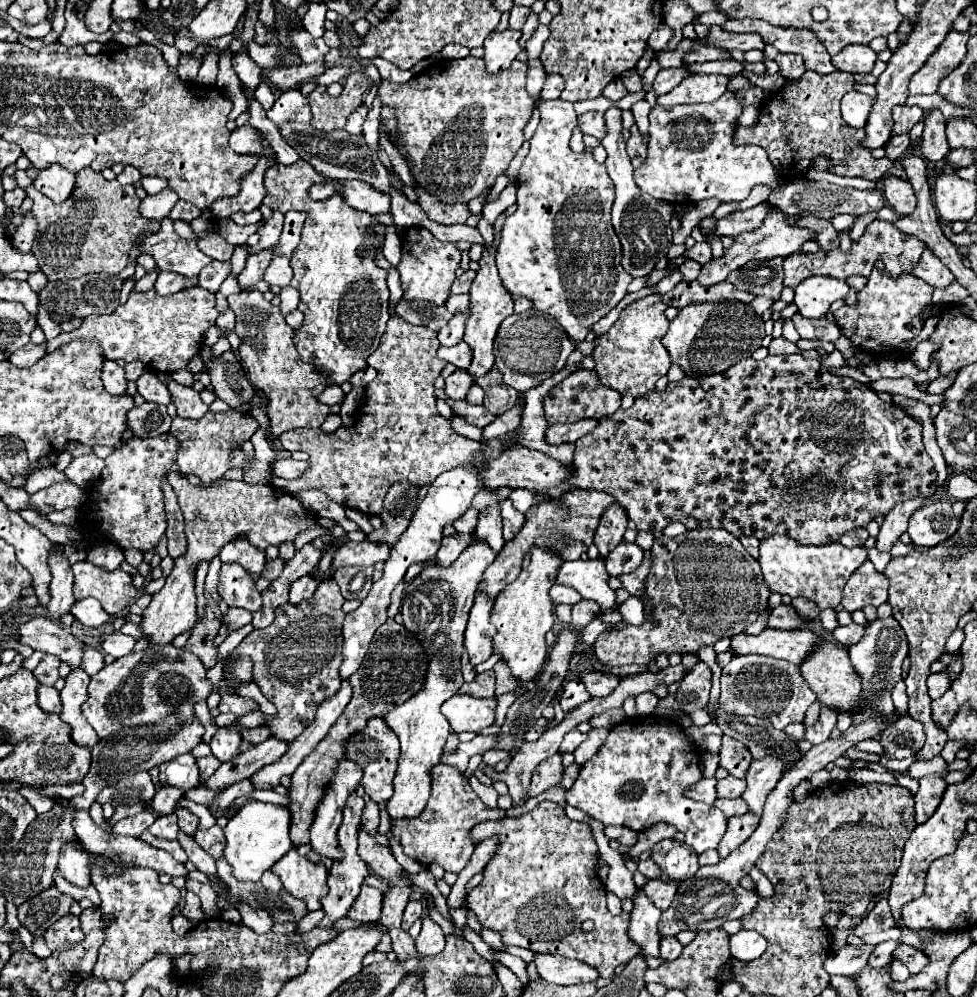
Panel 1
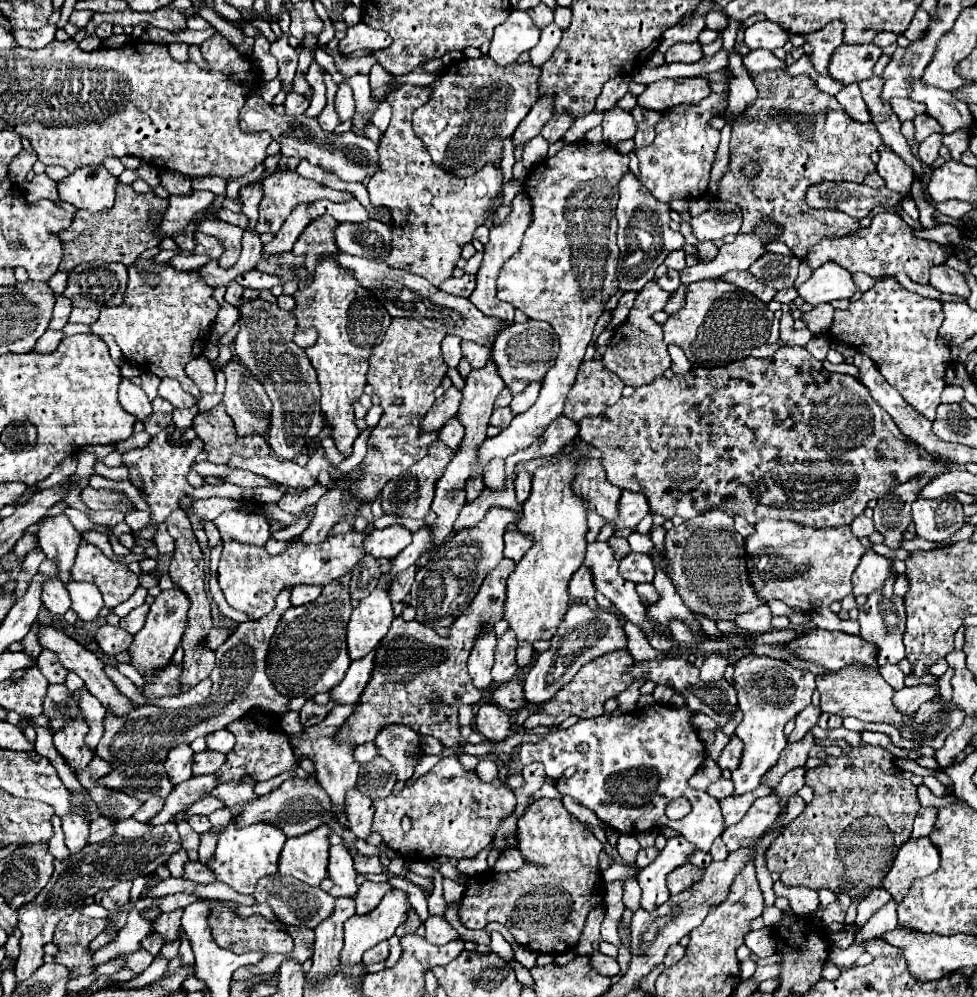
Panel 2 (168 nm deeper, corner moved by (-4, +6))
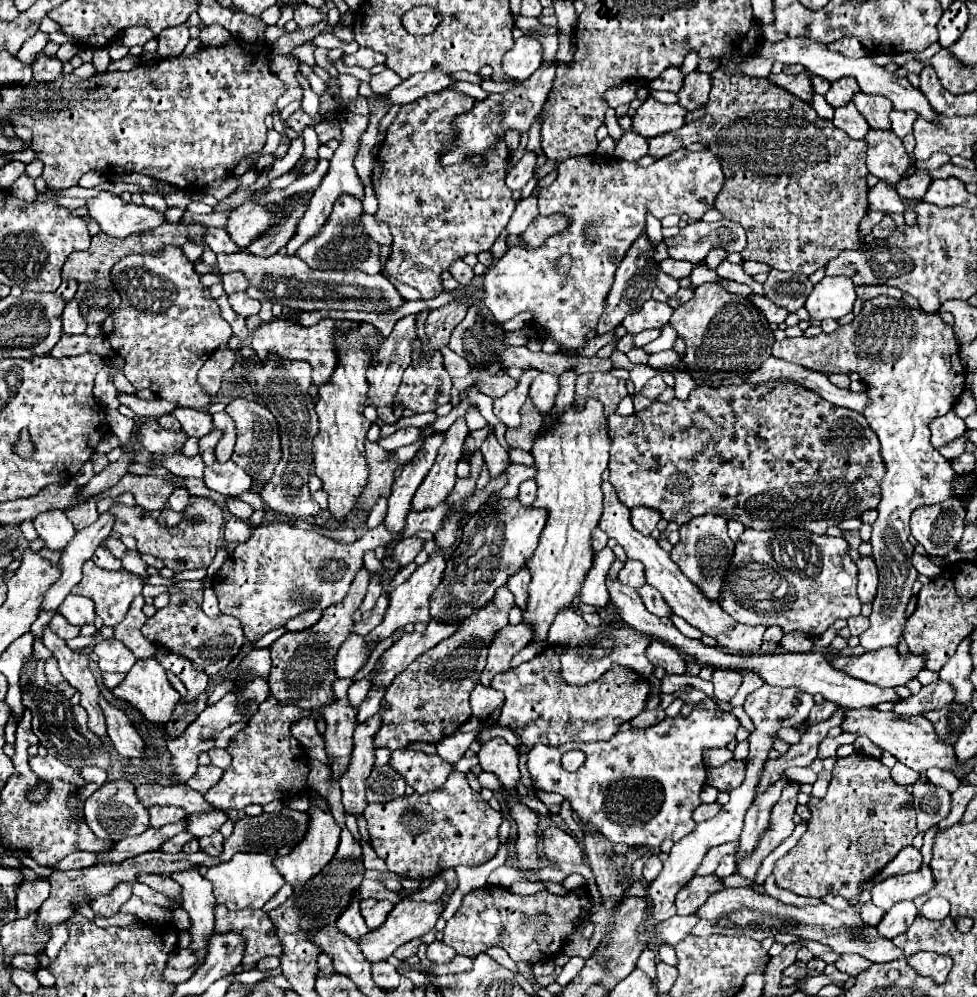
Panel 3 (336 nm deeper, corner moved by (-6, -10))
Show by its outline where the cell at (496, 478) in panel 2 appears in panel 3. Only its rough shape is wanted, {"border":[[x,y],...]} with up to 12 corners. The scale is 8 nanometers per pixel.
{"border":[[494,436],[480,450],[490,478],[502,476],[510,466],[508,452]]}

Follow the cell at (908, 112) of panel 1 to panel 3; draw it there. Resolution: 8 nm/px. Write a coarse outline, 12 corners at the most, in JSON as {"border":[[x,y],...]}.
{"border":[[890,112],[892,132],[900,138],[912,134],[916,112]]}

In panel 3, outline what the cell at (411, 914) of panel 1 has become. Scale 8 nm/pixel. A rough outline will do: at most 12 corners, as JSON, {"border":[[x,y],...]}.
{"border":[[420,938],[402,944],[394,956],[404,960],[414,956],[420,946]]}

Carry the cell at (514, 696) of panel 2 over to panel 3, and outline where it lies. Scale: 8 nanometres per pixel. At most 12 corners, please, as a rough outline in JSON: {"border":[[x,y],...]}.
{"border":[[560,646],[492,680],[524,746],[610,740],[648,682],[612,666],[560,684]]}

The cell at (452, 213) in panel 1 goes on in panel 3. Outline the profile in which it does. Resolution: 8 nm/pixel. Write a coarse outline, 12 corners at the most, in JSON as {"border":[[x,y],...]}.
{"border":[[442,90],[402,106],[374,158],[388,278],[442,294],[492,248],[516,206],[504,140],[440,166]]}

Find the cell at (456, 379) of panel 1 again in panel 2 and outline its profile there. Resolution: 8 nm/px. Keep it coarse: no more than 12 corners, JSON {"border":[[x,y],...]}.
{"border":[[448,388],[420,424],[420,432],[438,432],[456,416],[462,394]]}

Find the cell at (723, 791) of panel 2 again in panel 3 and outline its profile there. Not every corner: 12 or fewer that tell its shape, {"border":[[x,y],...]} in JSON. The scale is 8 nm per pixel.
{"border":[[718,802],[700,804],[694,810],[694,820],[704,820],[720,812]]}

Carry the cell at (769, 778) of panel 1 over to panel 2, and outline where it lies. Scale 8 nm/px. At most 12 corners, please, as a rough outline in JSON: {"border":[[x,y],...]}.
{"border":[[806,706],[796,716],[796,728],[788,742],[798,742],[812,726],[816,726],[822,710]]}

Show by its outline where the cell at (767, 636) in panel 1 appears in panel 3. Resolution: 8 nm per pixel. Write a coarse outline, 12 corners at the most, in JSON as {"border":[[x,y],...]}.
{"border":[[896,648],[840,656],[832,666],[880,688],[906,684],[924,656]]}

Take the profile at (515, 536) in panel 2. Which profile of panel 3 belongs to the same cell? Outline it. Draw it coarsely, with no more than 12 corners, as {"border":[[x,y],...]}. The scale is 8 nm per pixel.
{"border":[[526,566],[506,582],[516,604],[524,608],[530,572]]}

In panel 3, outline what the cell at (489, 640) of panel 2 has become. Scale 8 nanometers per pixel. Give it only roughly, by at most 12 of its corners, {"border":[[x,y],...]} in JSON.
{"border":[[476,684],[472,716],[488,718],[504,702],[504,692]]}

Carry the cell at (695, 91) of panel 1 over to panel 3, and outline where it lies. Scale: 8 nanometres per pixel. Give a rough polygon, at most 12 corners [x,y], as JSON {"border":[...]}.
{"border":[[648,98],[632,116],[632,130],[658,136],[680,130],[686,112],[680,104]]}

